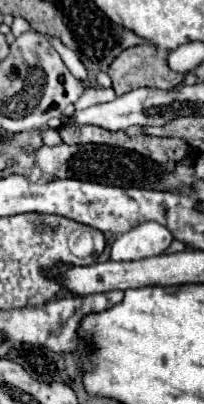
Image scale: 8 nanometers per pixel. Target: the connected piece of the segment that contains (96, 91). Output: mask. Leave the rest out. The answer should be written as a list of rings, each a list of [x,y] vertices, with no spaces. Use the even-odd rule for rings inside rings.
[[[89,86],[85,90],[85,106],[101,104],[101,102],[111,102],[115,98],[115,92],[111,88],[99,88],[99,86]]]

